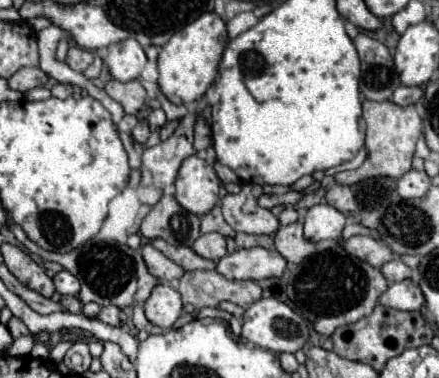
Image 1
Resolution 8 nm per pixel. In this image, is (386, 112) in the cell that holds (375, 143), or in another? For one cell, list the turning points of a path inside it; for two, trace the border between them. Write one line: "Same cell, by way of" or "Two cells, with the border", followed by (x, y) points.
Same cell, by way of (388, 127)

